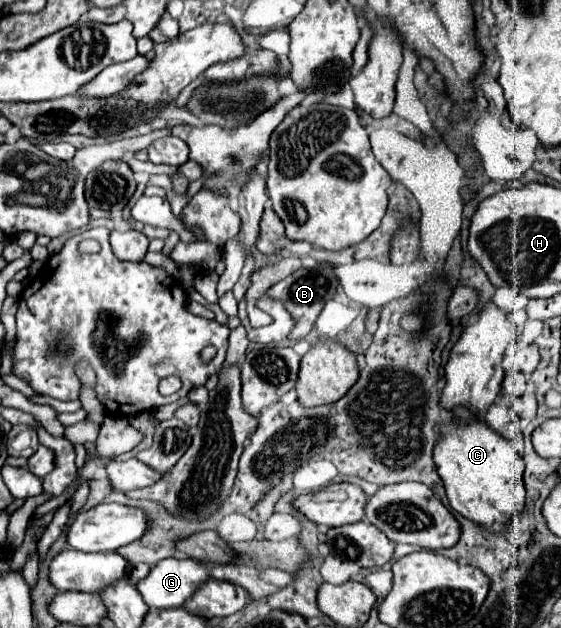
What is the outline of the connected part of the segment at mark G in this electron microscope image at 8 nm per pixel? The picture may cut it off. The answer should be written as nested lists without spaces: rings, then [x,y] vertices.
[[[169,557],[159,561],[145,579],[137,583],[137,591],[145,597],[147,607],[165,609],[181,607],[191,593],[209,579],[209,571],[189,557]]]

